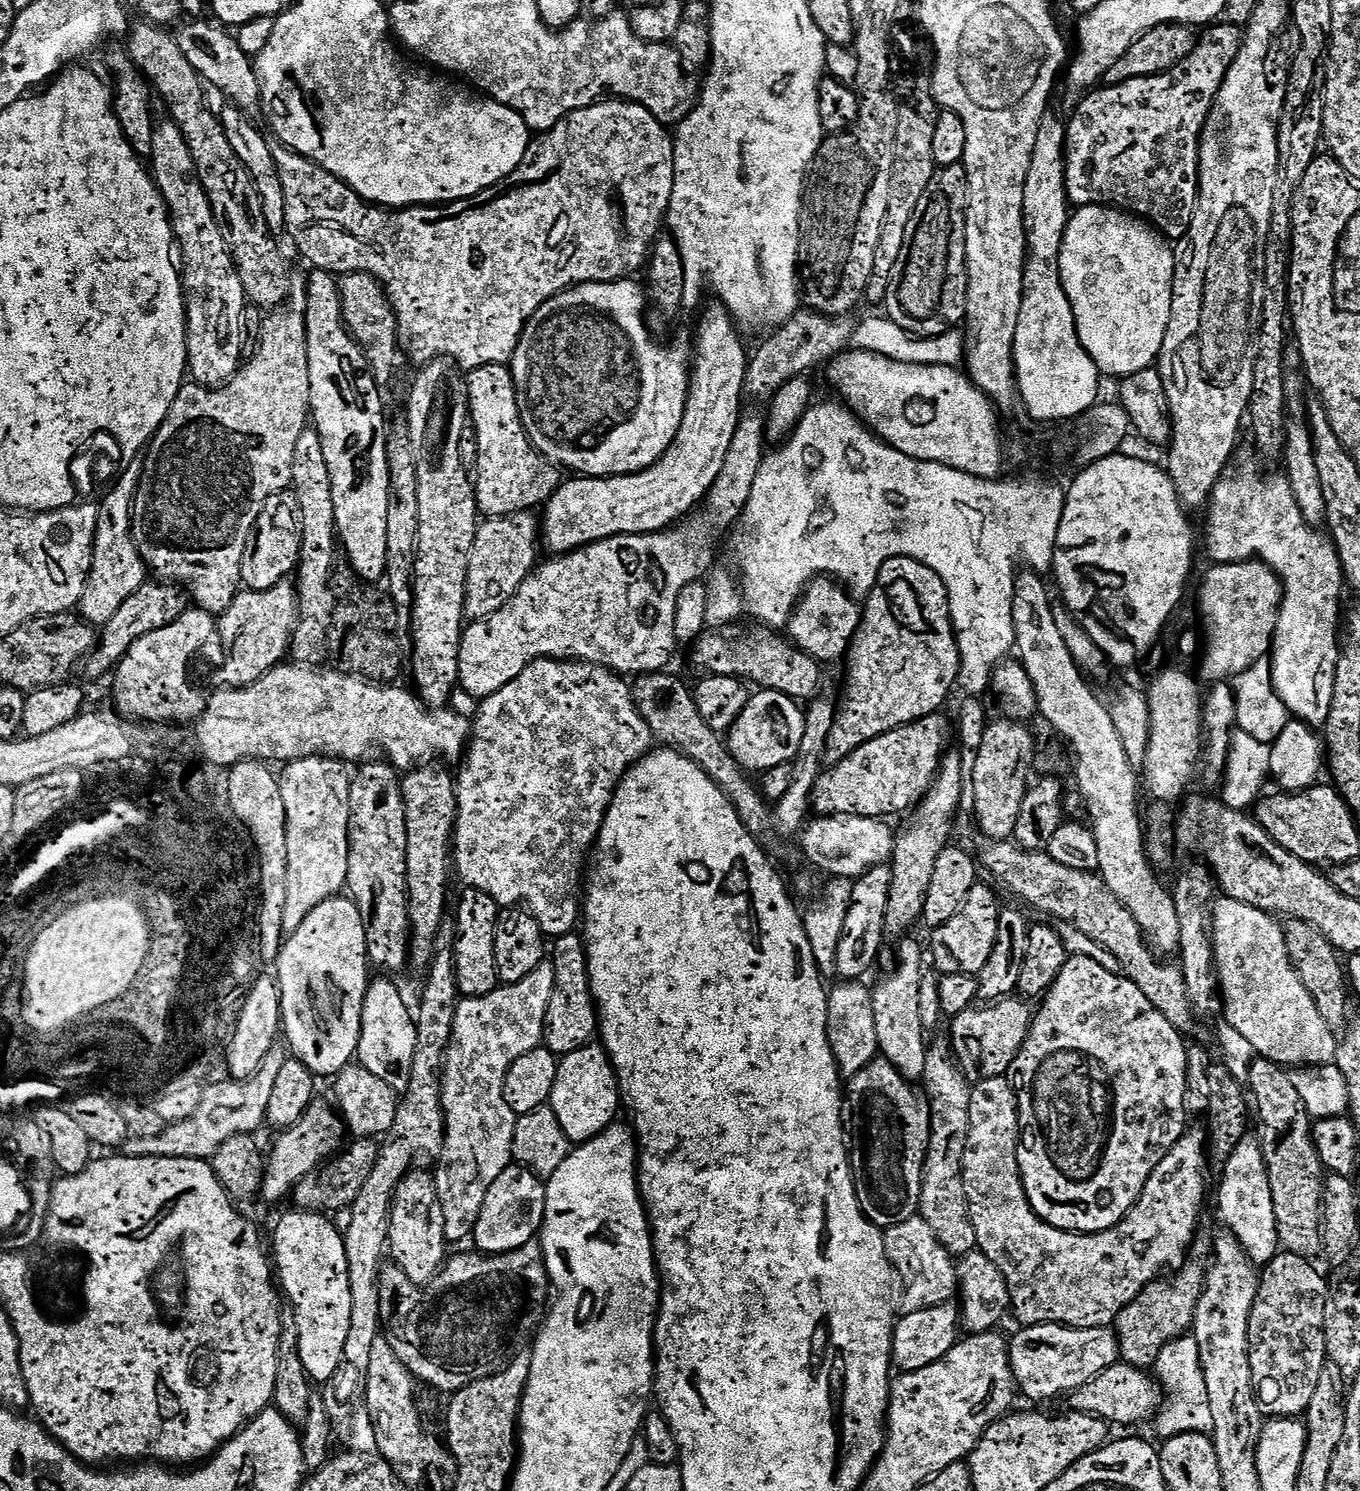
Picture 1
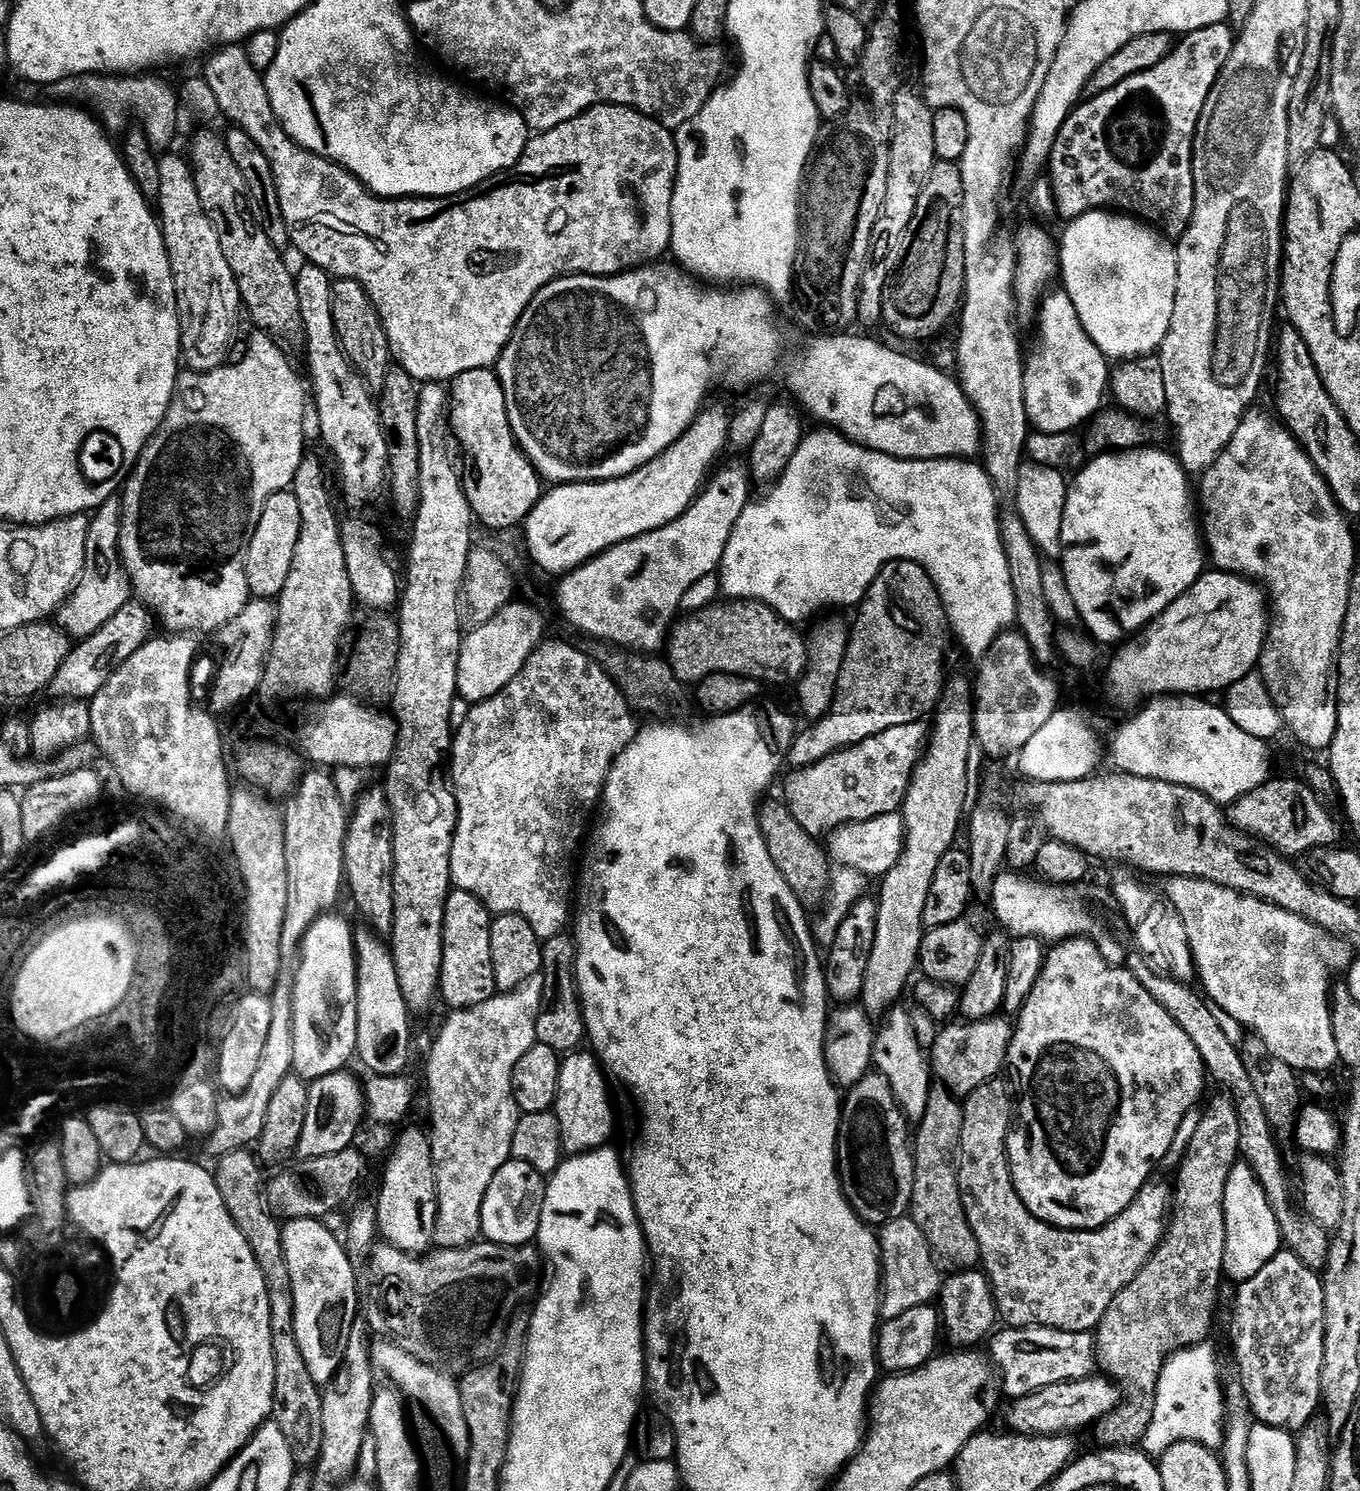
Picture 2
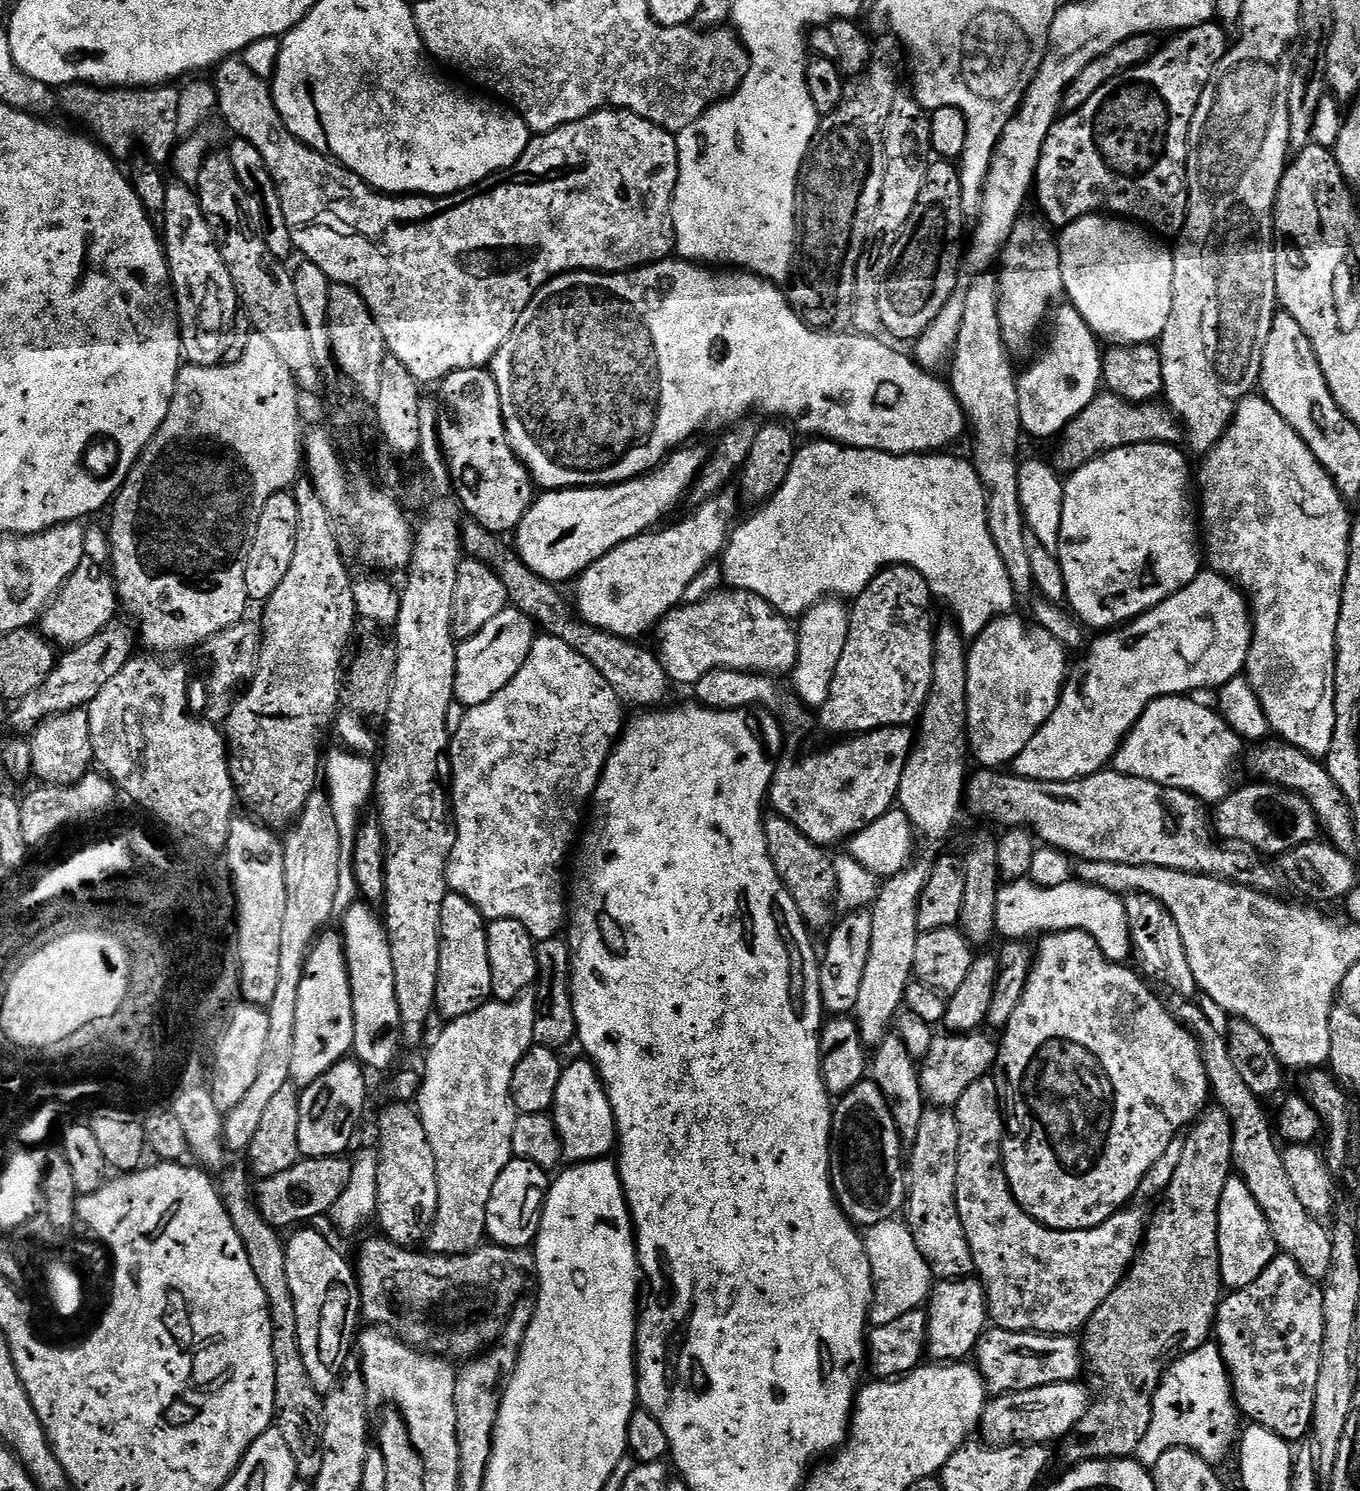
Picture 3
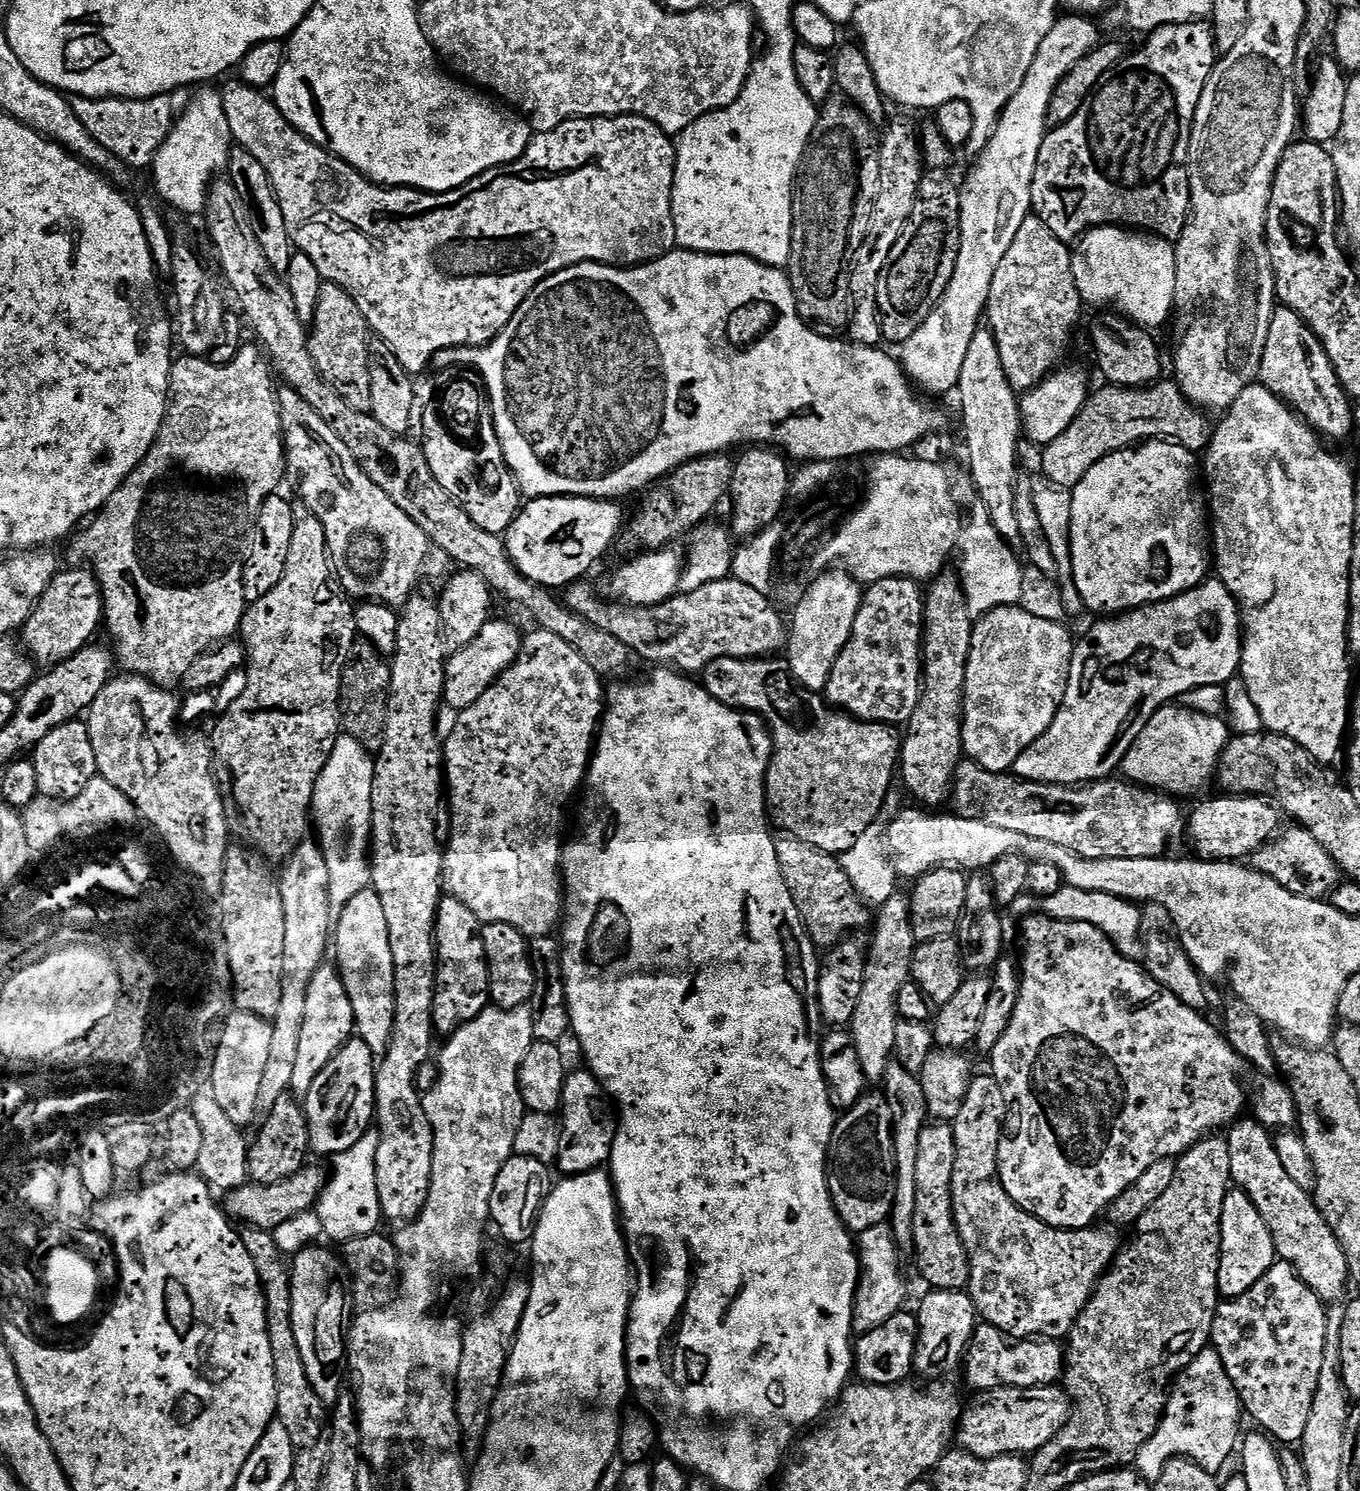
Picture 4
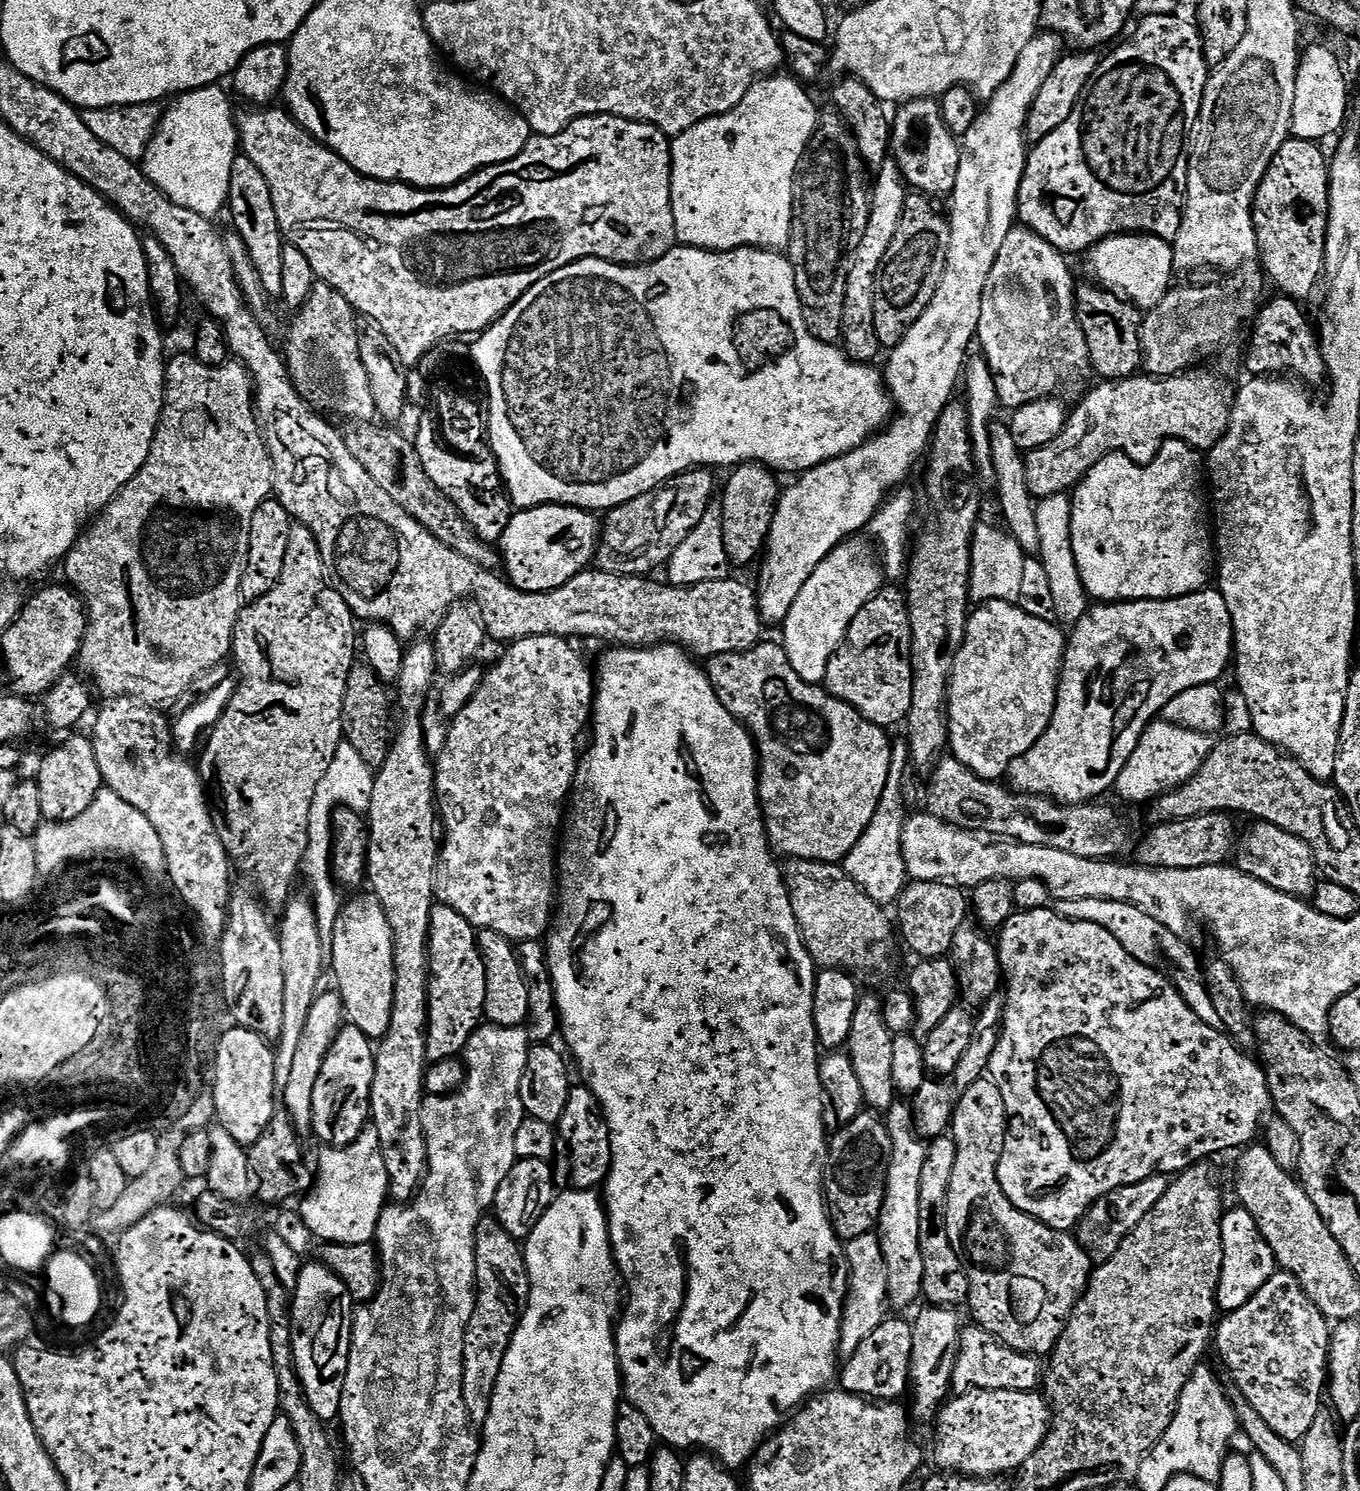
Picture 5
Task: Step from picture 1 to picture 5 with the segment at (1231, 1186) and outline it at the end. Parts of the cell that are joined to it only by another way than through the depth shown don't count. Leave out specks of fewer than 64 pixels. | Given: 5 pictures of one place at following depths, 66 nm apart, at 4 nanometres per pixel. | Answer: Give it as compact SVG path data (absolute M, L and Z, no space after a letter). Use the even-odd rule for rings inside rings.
M1242 1206L1229 1207L1222 1218L1222 1270L1216 1287L1216 1307L1227 1314L1246 1306L1262 1286L1278 1270L1266 1238L1262 1238L1258 1222Z

